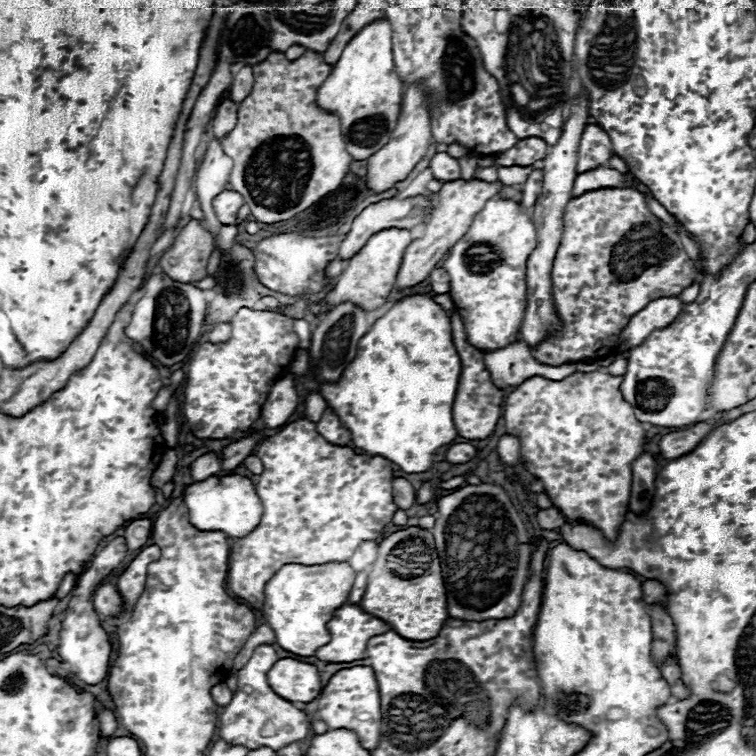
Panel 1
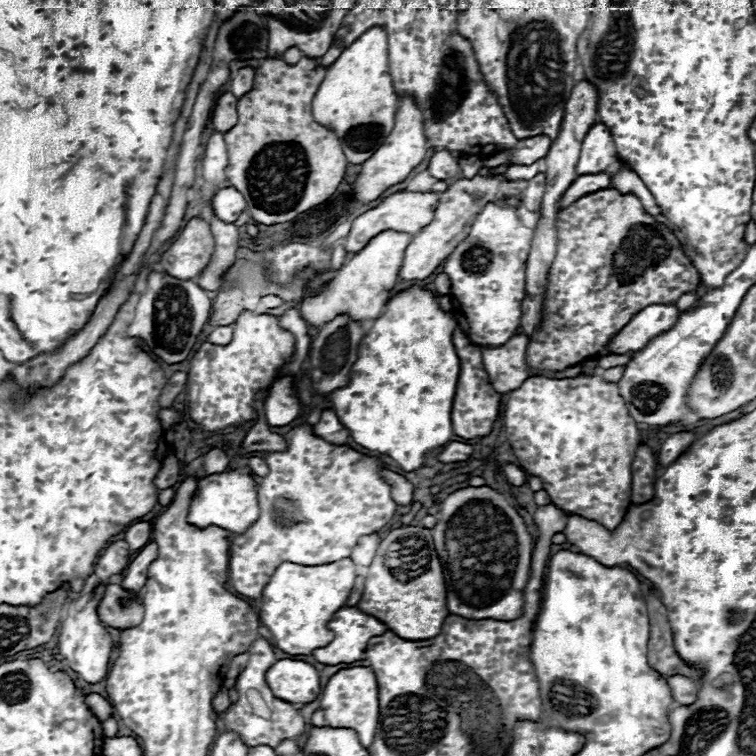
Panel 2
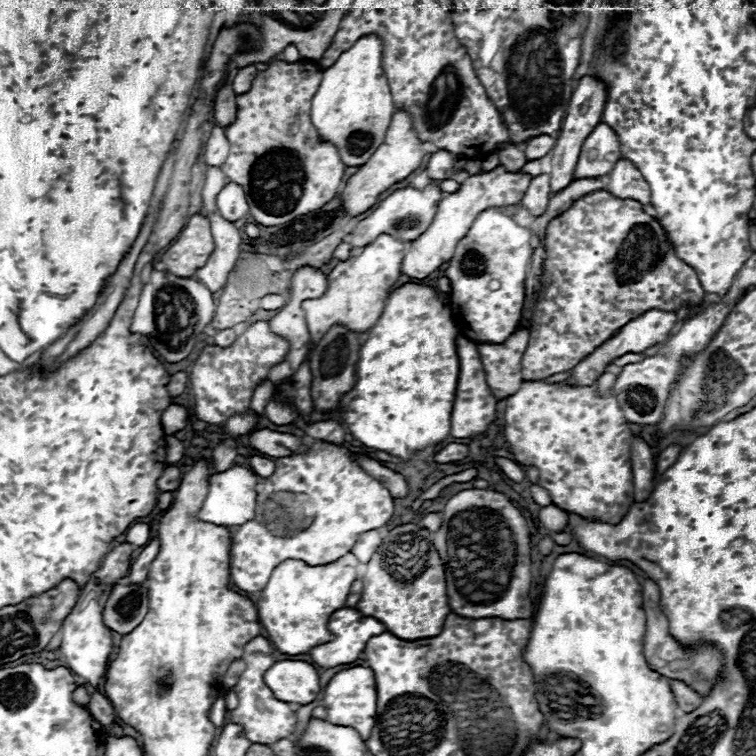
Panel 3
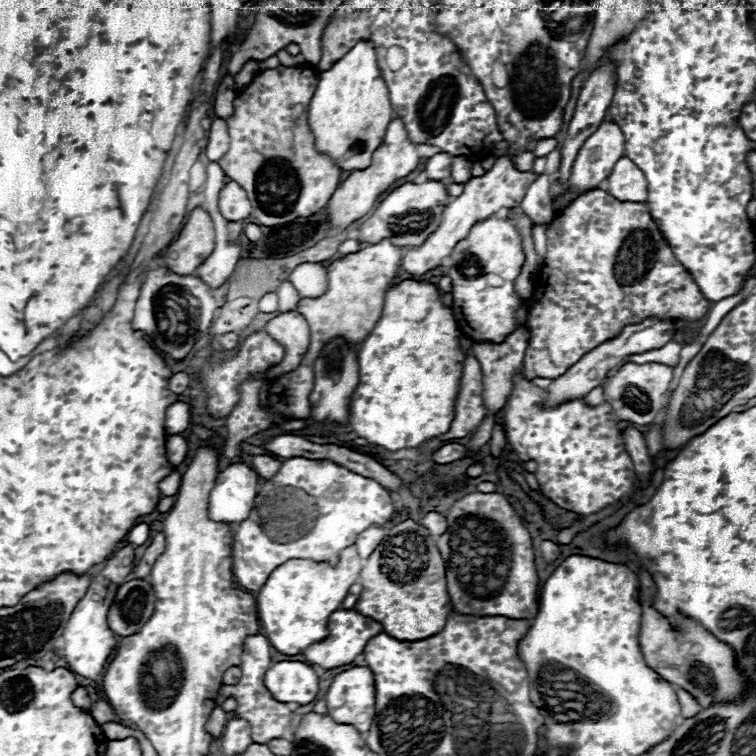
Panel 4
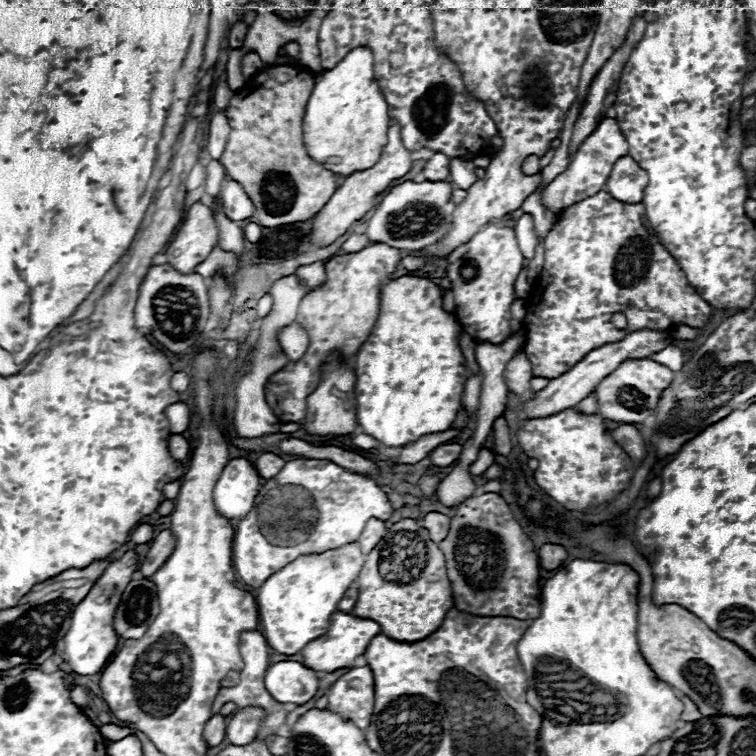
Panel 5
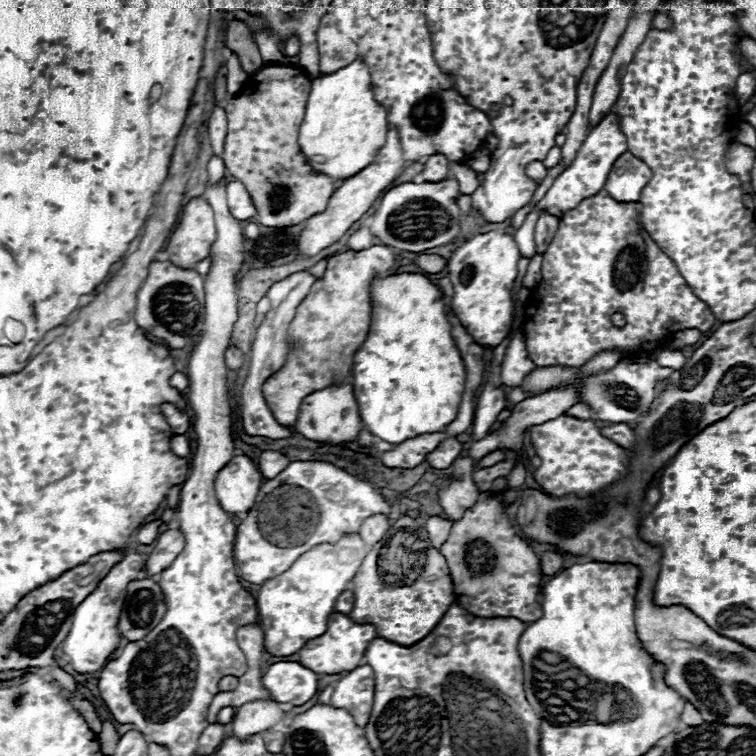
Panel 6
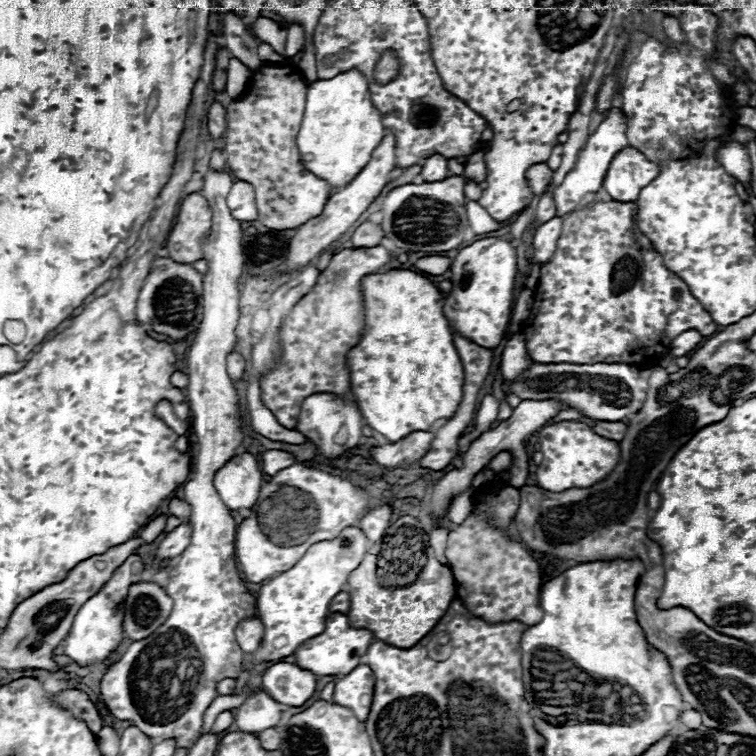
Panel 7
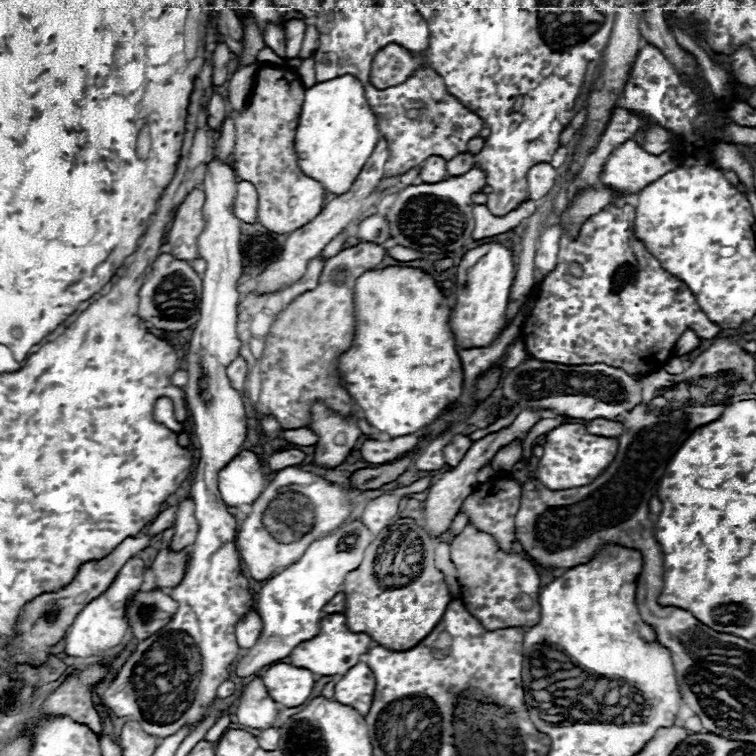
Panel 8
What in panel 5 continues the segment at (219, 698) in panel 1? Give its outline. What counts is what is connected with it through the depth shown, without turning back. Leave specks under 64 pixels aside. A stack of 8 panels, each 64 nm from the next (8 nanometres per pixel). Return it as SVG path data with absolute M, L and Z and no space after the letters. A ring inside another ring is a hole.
M214 714L204 726L204 736L208 746L220 744L224 740L224 730L226 730L226 718L222 714Z

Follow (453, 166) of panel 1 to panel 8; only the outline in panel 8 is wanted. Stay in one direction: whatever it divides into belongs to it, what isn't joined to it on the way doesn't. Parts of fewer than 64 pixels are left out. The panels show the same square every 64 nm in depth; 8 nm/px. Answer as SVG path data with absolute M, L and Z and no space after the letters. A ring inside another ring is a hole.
M430 156L428 160L424 160L422 170L420 170L420 178L422 178L424 182L428 182L428 184L446 180L446 178L448 178L448 172L446 172L446 160L440 158L440 156Z

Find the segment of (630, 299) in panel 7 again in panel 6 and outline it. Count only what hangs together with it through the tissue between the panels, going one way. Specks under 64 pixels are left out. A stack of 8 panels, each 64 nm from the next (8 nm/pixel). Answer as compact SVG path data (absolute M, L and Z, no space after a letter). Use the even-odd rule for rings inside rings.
M602 192L596 196L590 196L586 200L582 200L576 208L564 212L560 216L560 224L558 230L552 238L552 242L548 244L546 252L544 252L544 262L542 262L542 280L540 286L534 290L534 300L532 296L526 302L526 318L522 324L522 332L524 332L524 340L526 340L526 350L528 350L528 358L534 362L536 368L550 368L550 366L566 366L566 368L578 368L582 366L590 356L594 356L600 350L606 348L634 348L642 338L644 340L662 340L664 336L668 336L670 332L678 332L684 328L698 328L700 332L708 332L714 324L716 318L712 314L712 310L708 308L708 304L704 304L698 296L694 296L694 292L690 290L690 286L686 284L686 280L682 278L682 274L678 272L676 264L656 246L656 242L646 234L646 230L640 226L640 210L642 204L622 204L616 202L610 196L604 196ZM614 312L622 312L626 316L626 326L624 328L616 328L612 326L612 314Z

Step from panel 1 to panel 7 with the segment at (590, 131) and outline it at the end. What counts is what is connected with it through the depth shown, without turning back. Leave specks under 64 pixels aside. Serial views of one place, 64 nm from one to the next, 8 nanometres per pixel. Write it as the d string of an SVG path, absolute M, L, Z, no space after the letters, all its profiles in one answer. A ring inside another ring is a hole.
M610 108L604 116L604 120L600 122L600 126L588 136L586 146L582 148L582 152L578 154L578 162L576 166L566 174L566 178L562 180L562 184L554 190L554 204L556 204L556 214L564 216L568 212L572 212L588 194L594 194L602 188L602 182L606 178L606 172L610 168L612 158L626 148L626 116L622 116L622 112L618 112L618 108Z

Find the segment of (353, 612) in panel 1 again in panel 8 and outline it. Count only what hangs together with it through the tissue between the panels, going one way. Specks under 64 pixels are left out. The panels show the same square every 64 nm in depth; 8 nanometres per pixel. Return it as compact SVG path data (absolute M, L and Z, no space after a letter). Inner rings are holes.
M336 612L336 614L326 614L322 618L322 628L320 628L318 636L314 636L312 640L302 642L290 654L290 660L292 660L294 666L306 668L306 670L310 670L312 674L318 674L318 676L346 674L352 666L356 666L360 662L360 656L366 654L372 644L374 644L374 640L368 634L364 634L364 632L360 632L360 634L350 632L348 626L346 626L346 616Z

